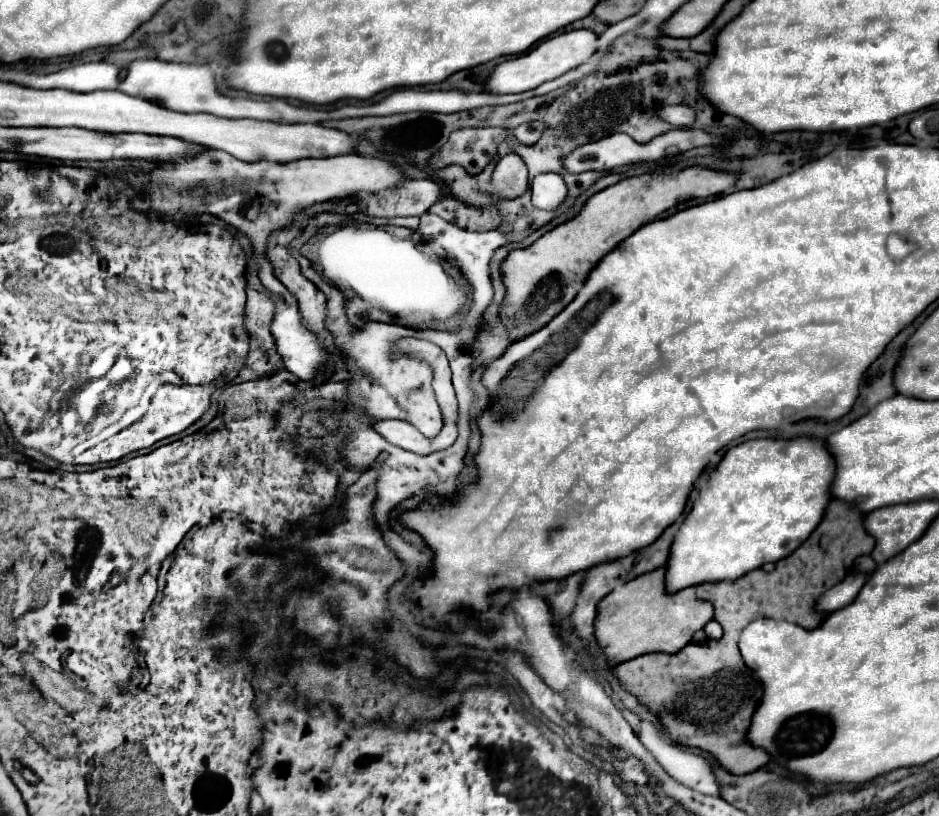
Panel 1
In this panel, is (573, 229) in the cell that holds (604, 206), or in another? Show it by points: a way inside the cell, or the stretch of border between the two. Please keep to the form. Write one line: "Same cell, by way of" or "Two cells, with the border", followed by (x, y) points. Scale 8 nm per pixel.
Same cell, by way of (588, 218)

